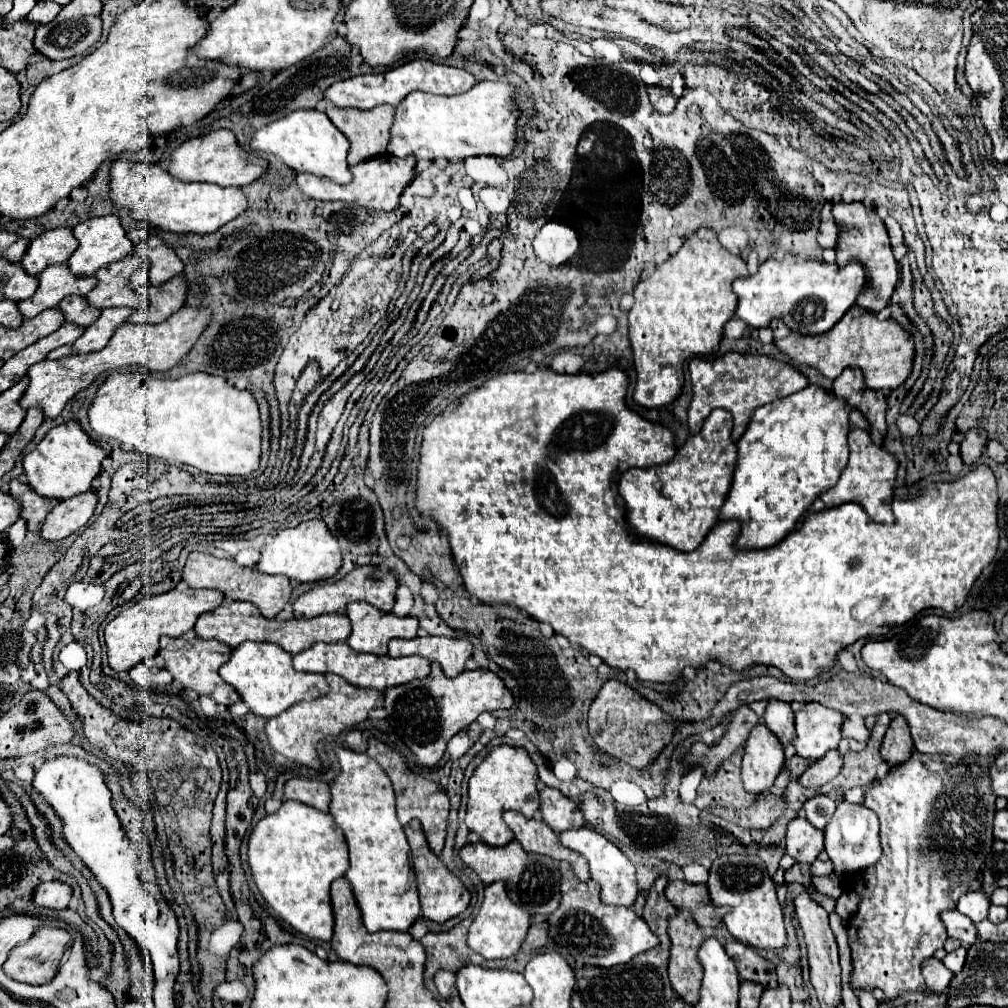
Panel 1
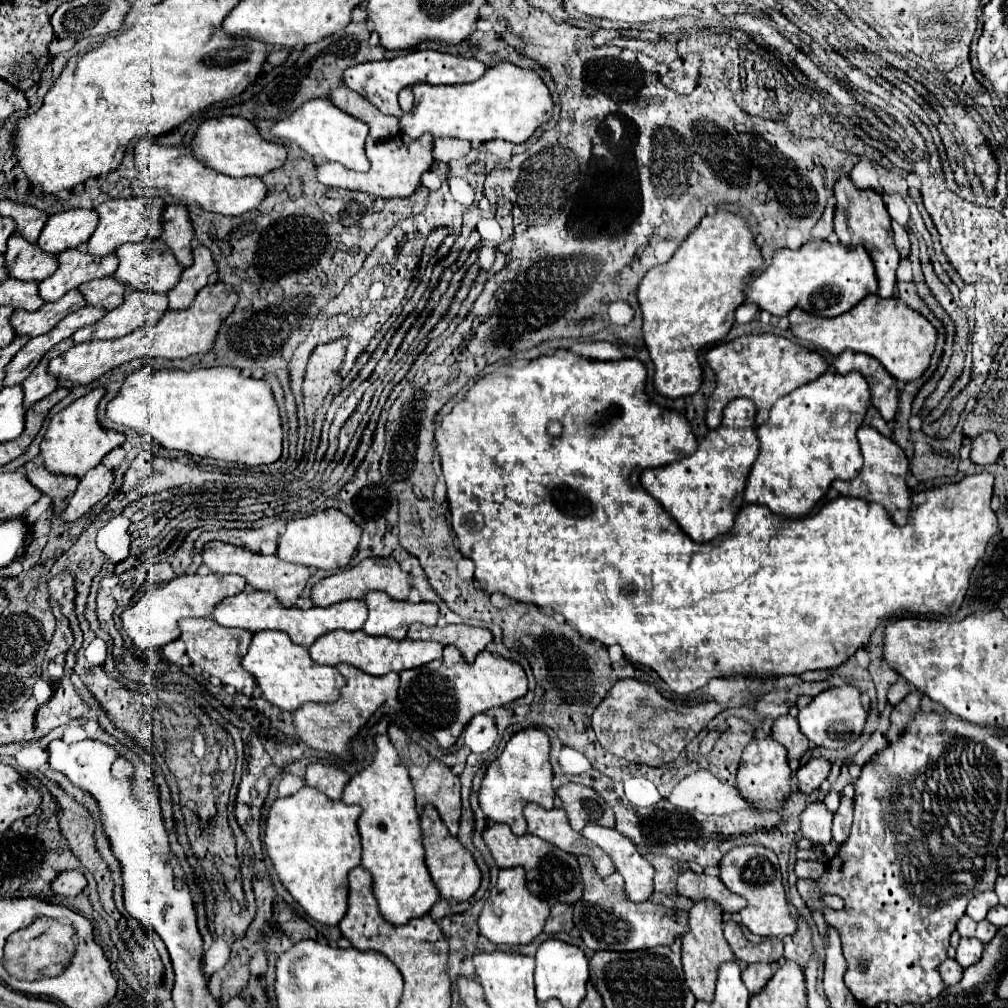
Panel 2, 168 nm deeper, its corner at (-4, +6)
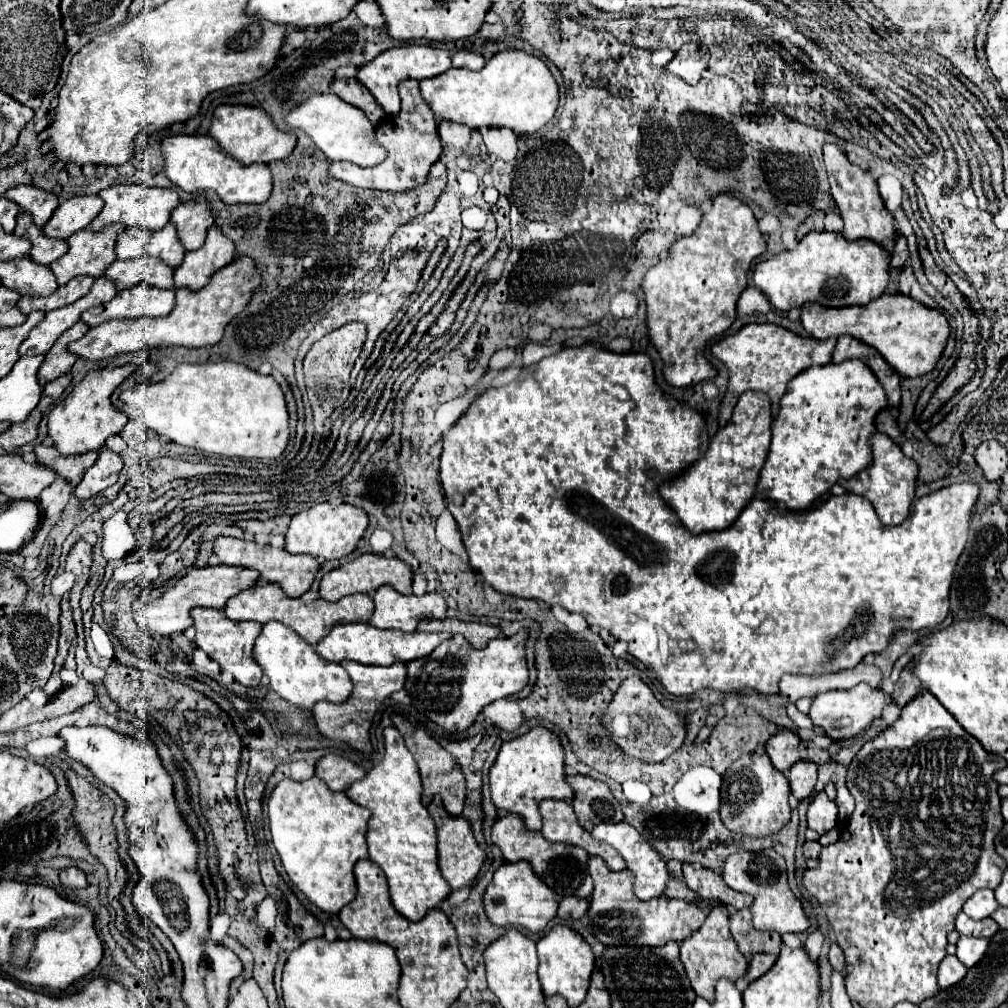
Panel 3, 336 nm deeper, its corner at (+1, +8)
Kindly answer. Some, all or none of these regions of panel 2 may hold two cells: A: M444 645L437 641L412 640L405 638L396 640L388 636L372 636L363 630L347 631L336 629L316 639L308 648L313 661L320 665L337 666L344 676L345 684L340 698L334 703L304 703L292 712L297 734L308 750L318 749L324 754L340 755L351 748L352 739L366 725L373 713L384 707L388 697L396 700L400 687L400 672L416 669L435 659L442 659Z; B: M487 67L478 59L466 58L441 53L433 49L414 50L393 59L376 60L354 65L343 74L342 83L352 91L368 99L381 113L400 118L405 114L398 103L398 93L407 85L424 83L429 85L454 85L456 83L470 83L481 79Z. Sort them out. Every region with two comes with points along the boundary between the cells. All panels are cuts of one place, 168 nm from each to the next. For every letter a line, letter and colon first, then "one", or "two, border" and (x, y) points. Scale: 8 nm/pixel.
A: two, border (336, 665), (338, 663), (349, 663), (375, 675), (391, 671), (399, 673)
B: one

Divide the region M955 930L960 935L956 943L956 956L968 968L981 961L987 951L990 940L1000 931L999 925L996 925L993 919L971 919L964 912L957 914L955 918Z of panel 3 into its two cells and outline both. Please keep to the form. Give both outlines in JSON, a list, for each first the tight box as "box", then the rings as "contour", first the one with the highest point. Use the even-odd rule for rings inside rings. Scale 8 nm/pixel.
[{"box":[955,912,1000,939],"contour":[[[964,912],[957,914],[955,918],[955,930],[959,933],[960,936],[967,937],[982,937],[991,939],[997,931],[1000,931],[999,925],[996,925],[993,919],[986,917],[985,919],[971,919]]]},{"box":[956,936,990,968],"contour":[[[960,936],[956,943],[957,958],[963,965],[971,968],[972,965],[976,965],[984,957],[988,945],[990,945],[990,940],[982,937]]]}]

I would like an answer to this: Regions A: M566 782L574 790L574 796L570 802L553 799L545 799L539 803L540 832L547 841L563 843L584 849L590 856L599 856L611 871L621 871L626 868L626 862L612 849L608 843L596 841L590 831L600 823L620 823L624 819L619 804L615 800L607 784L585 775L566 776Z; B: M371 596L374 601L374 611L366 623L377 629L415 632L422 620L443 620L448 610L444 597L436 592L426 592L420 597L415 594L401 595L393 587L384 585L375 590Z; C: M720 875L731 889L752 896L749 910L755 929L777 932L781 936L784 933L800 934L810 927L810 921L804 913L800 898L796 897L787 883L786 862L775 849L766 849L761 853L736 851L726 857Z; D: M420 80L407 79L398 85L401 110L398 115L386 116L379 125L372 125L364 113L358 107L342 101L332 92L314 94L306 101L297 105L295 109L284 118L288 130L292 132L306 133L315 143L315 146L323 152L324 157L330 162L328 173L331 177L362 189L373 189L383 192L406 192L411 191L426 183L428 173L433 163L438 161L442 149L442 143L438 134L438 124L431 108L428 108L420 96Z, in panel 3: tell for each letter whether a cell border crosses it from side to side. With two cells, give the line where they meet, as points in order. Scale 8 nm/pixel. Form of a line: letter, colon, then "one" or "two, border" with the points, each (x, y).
A: two, border (570, 802), (569, 804), (577, 822), (589, 832)
B: one
C: one
D: two, border (376, 126), (375, 139), (386, 154), (382, 160), (364, 167), (350, 161), (330, 162)

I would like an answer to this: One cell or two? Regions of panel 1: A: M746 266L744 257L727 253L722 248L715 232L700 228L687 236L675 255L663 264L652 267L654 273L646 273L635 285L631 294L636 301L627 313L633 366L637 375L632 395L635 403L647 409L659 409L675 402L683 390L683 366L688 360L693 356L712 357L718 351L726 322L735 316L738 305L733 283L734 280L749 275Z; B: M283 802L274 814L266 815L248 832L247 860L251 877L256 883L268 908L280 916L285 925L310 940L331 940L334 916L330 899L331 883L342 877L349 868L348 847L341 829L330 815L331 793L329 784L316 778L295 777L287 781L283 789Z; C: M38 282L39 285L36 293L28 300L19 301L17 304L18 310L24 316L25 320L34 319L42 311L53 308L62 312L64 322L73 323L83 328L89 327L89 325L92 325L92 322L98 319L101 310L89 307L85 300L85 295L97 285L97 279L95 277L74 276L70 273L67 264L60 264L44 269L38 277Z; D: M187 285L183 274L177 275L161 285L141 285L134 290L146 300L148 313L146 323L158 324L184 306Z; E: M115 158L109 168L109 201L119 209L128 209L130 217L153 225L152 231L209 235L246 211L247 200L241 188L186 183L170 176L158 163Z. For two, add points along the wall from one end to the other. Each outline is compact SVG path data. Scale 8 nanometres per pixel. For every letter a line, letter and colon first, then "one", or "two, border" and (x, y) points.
A: one
B: two, border (283, 800), (299, 800), (318, 810), (328, 812)
C: two, border (84, 296), (78, 294), (68, 295), (55, 308)
D: one
E: one

